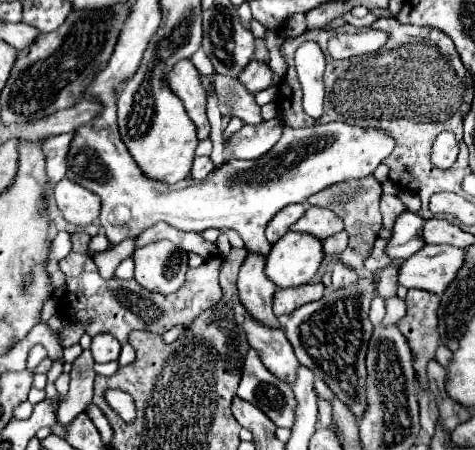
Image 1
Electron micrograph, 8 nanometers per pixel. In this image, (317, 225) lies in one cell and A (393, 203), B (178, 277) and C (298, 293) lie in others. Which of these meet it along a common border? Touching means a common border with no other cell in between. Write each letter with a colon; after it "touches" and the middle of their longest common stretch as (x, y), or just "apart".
A: apart
B: apart
C: apart

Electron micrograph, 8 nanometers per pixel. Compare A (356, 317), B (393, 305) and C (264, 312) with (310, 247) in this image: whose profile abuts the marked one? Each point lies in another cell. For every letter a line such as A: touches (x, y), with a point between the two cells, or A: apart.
A: apart
B: apart
C: touches (266, 274)

